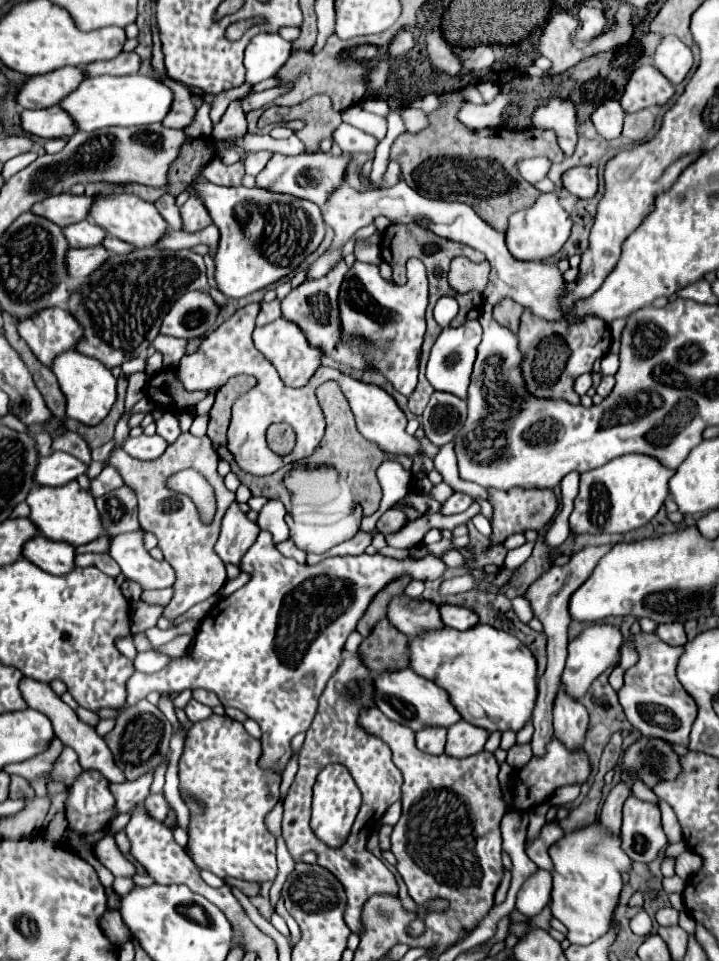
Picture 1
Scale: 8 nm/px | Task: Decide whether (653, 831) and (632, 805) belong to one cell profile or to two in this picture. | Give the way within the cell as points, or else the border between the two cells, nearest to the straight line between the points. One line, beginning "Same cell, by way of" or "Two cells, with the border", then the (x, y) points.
Same cell, by way of (642, 818)

